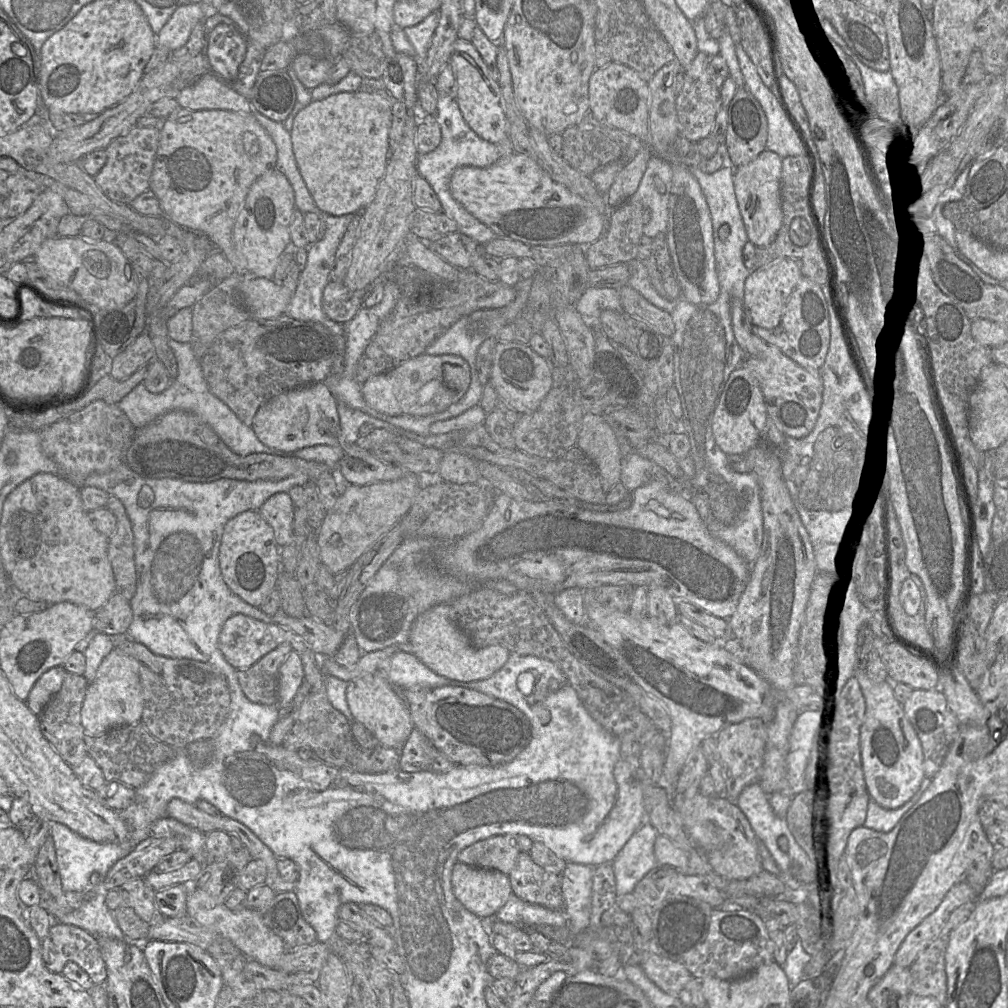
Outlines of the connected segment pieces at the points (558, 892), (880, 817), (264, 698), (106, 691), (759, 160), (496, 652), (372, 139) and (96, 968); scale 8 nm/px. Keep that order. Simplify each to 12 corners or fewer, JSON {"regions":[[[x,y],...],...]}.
{"regions":[[[520,853],[508,878],[521,900],[564,910],[562,876]],[[925,777],[902,807],[885,809],[870,798],[864,825],[891,831],[931,784]],[[283,643],[246,669],[238,682],[256,704],[277,705]],[[114,648],[89,683],[84,735],[141,721],[137,664]],[[764,150],[735,168],[748,240],[768,247],[782,226],[782,158]],[[451,603],[415,620],[412,653],[446,678],[489,678],[507,662],[501,645],[476,648]],[[390,100],[311,101],[290,130],[319,209],[361,213],[389,160]],[[53,921],[41,947],[49,971],[74,962],[94,985],[107,969],[98,938]]]}

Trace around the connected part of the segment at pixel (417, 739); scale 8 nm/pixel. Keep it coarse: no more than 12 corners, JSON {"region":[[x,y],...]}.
{"region":[[414,728],[400,751],[398,770],[428,771],[437,752]]}

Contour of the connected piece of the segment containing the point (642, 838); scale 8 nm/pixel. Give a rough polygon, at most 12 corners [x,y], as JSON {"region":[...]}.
{"region":[[645,820],[613,860],[617,895],[658,866]]}

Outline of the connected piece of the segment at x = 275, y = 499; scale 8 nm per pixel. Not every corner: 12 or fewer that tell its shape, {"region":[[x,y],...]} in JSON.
{"region":[[288,492],[260,507],[279,548],[291,543],[294,504]]}

